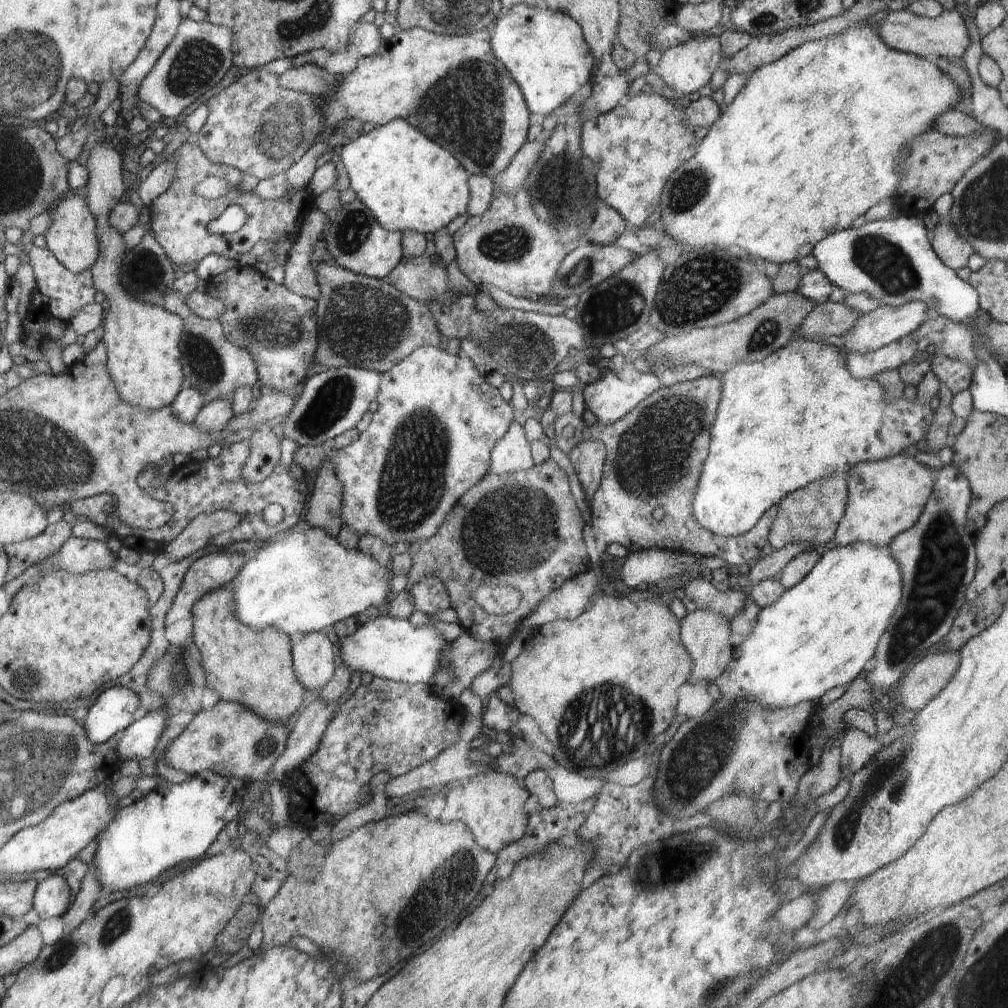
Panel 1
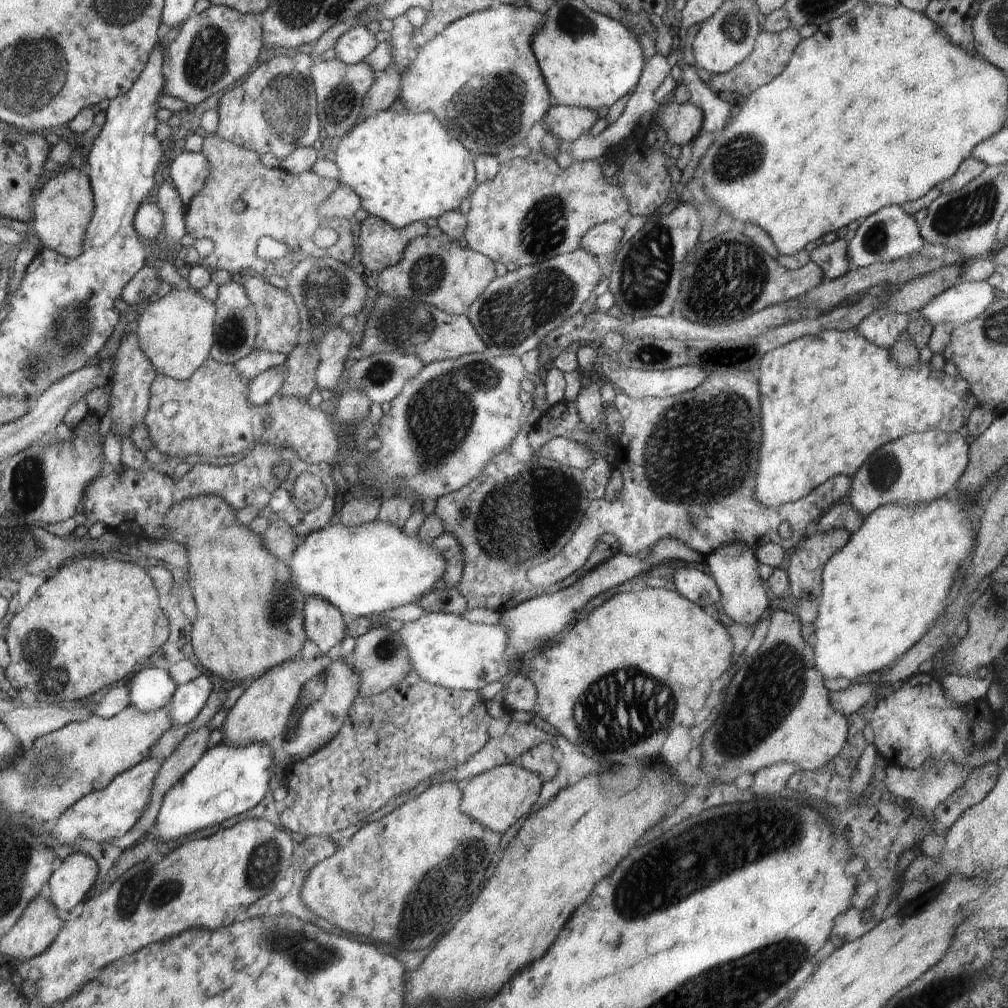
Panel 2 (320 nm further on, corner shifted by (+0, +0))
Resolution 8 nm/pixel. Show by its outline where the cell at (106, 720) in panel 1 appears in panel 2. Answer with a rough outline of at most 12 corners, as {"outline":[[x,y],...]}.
{"outline":[[143,668],[128,683],[130,706],[156,712],[172,701],[171,670]]}

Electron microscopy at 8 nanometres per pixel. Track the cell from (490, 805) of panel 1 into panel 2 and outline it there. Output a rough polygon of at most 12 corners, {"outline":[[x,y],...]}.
{"outline":[[518,763],[462,784],[460,812],[504,834],[538,800]]}

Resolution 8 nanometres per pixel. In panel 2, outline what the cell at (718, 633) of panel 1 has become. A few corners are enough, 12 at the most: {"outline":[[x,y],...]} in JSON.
{"outline":[[748,545],[704,557],[735,623],[752,628],[771,609]]}

